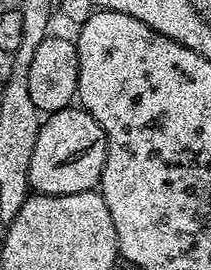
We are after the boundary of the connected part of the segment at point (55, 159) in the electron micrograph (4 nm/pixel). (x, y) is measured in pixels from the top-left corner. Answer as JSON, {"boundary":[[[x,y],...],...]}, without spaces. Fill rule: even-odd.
{"boundary":[[[72,104],[63,110],[48,113],[42,119],[40,134],[33,150],[32,164],[28,172],[28,184],[40,194],[76,194],[94,191],[103,181],[103,169],[107,163],[107,134],[90,112]]]}

